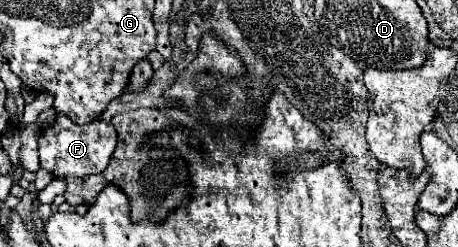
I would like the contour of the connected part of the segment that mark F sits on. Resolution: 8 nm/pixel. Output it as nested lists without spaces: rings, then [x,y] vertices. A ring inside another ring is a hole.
[[[56,114],[56,120],[42,128],[40,132],[40,166],[48,172],[52,172],[56,178],[68,178],[68,176],[90,176],[90,174],[100,174],[116,148],[116,130],[110,122],[96,120],[88,126],[76,126],[70,122],[66,114]]]

